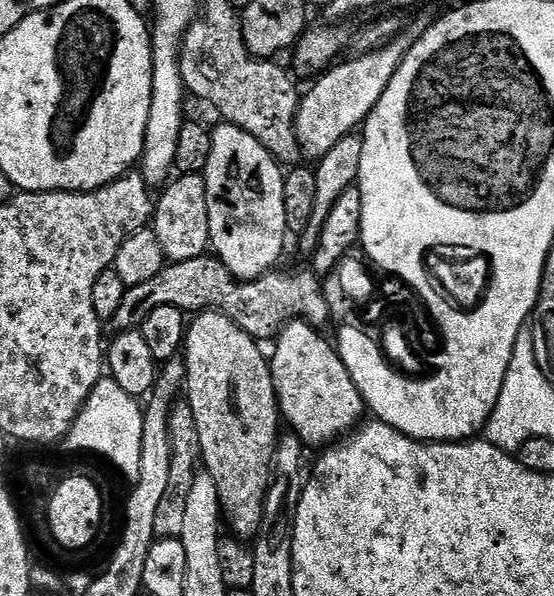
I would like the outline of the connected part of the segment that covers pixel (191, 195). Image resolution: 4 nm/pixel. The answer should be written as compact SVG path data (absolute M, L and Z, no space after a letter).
M179 175L165 185L162 194L162 197L157 197L154 205L152 229L159 240L165 259L173 262L207 255L210 248L210 227L205 179L201 175Z

